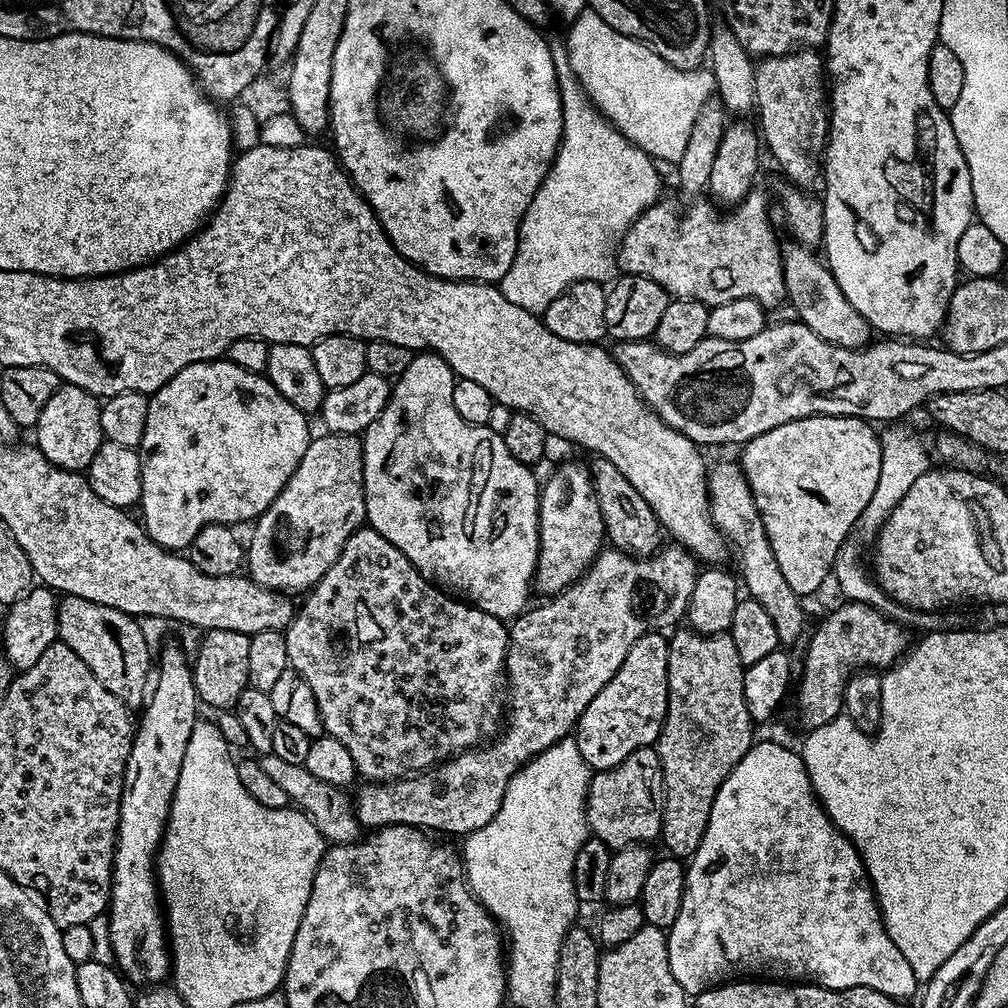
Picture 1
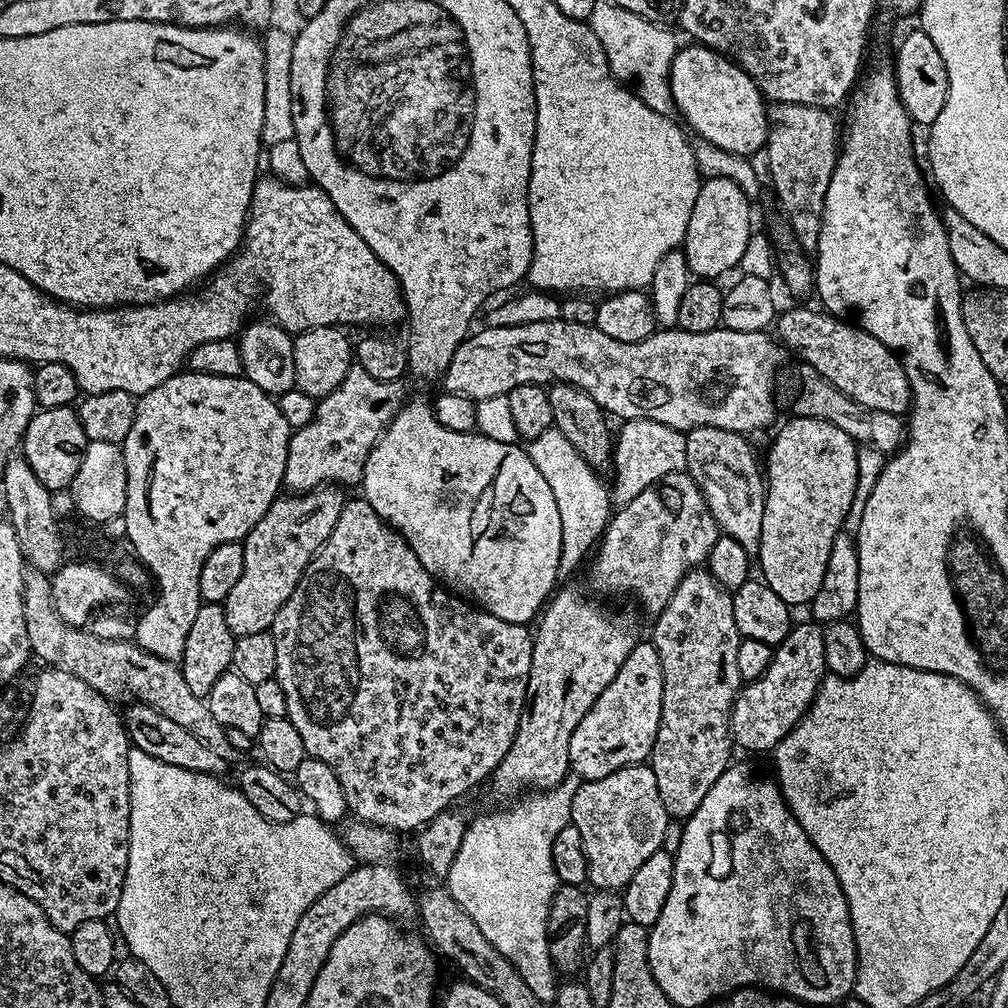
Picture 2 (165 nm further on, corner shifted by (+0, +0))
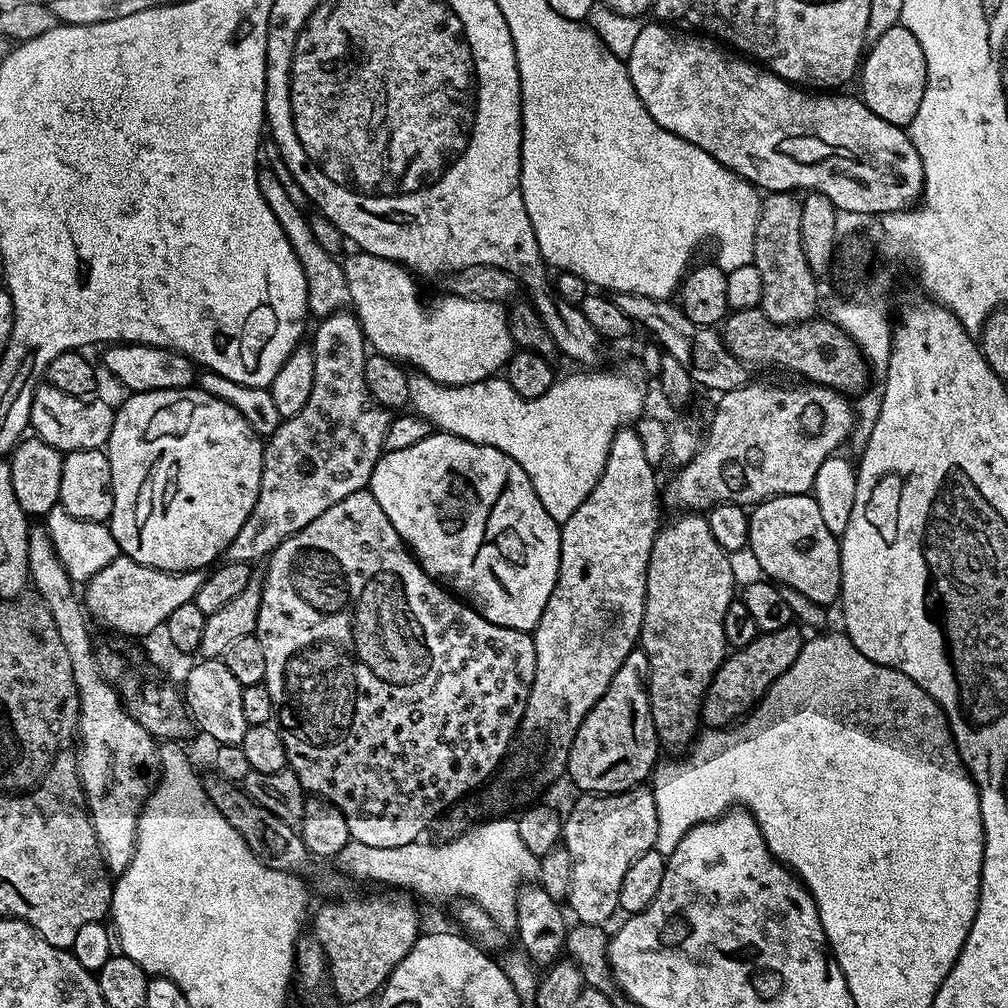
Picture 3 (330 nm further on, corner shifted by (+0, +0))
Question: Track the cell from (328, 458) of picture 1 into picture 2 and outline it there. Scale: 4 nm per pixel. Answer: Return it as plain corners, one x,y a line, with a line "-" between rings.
325,486
314,488
310,492
281,495
272,503
270,510
262,514
254,530
250,530
250,534
244,537
242,543
246,559
242,565
242,578
238,578
234,590
230,590
223,603
226,626
230,626
233,636
258,634
271,629
278,610
282,610
286,598
294,594
294,586
298,586
306,566
312,561
317,550
324,545
326,538
330,538
330,530
334,530
334,522
338,522
338,514
342,514
346,503
346,496
340,492
343,491
339,487

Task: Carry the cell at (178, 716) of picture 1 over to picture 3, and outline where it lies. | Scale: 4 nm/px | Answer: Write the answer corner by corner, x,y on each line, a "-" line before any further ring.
198,386
134,392
127,398
129,400
121,408
115,409
114,426
110,430
110,438
106,445
112,479
110,527
120,551
134,562
163,572
198,572
211,569
227,553
230,542
238,538
238,530
246,526
246,518
250,518
250,510
254,510
254,502
258,502
265,441
257,432
250,430
250,422
246,422
246,418
242,418
242,414
238,414
238,410
230,406
230,402
222,402
222,398
214,398
214,394
206,394

